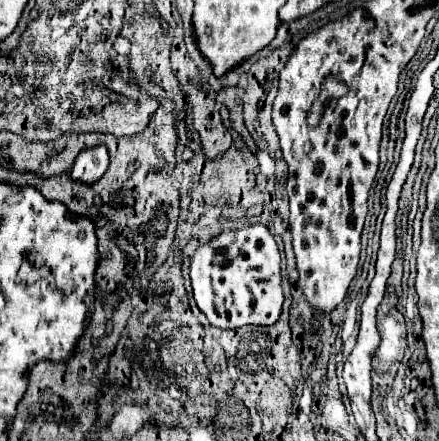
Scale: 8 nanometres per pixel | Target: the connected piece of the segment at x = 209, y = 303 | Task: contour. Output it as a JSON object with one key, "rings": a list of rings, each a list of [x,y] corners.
{"rings":[[[262,224],[224,230],[202,244],[190,258],[190,278],[200,312],[218,328],[236,330],[246,324],[272,326],[280,316],[284,302],[280,250],[270,230]]]}

